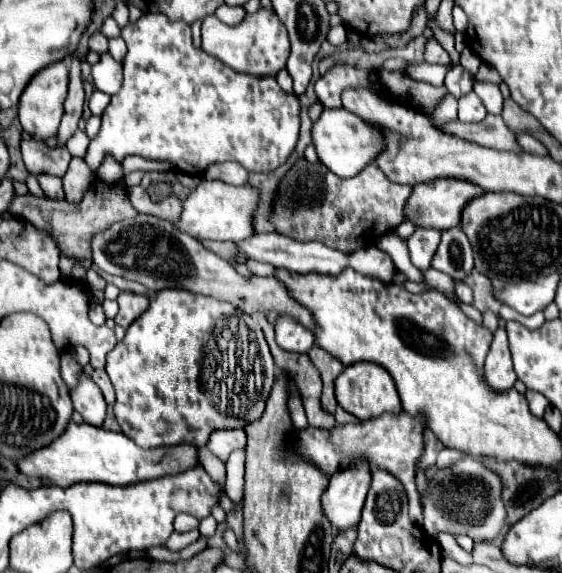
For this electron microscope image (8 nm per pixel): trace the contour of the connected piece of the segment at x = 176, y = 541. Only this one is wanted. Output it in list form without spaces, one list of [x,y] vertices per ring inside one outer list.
[[[191,529],[191,531],[185,531],[185,533],[173,533],[171,537],[169,537],[169,541],[167,541],[167,549],[171,549],[171,551],[177,551],[177,549],[183,549],[183,547],[187,547],[189,543],[193,543],[195,539],[197,539],[199,535],[197,535],[197,529]]]

